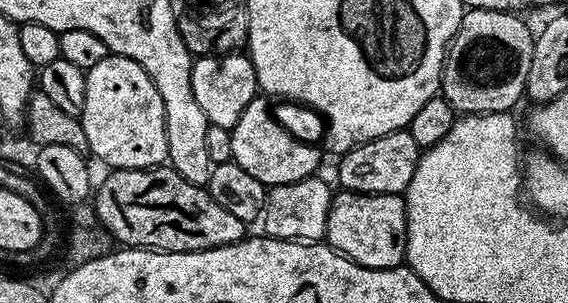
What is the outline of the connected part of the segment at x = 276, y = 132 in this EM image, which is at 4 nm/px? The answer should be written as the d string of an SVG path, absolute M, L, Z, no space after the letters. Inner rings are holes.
M257 94L250 106L242 110L242 118L238 118L236 125L231 128L232 160L265 186L298 182L313 175L319 169L316 167L320 164L321 149L316 144L303 144L298 138L292 137L275 120L273 109L267 102L263 95Z

